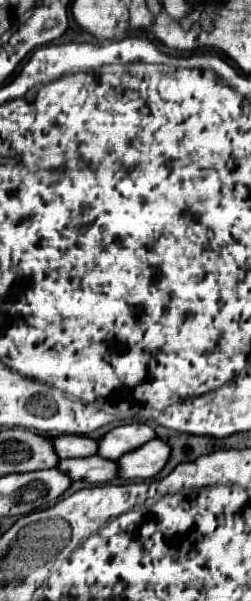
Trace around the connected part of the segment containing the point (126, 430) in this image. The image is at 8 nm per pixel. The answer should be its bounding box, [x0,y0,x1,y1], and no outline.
[98,423,156,461]

